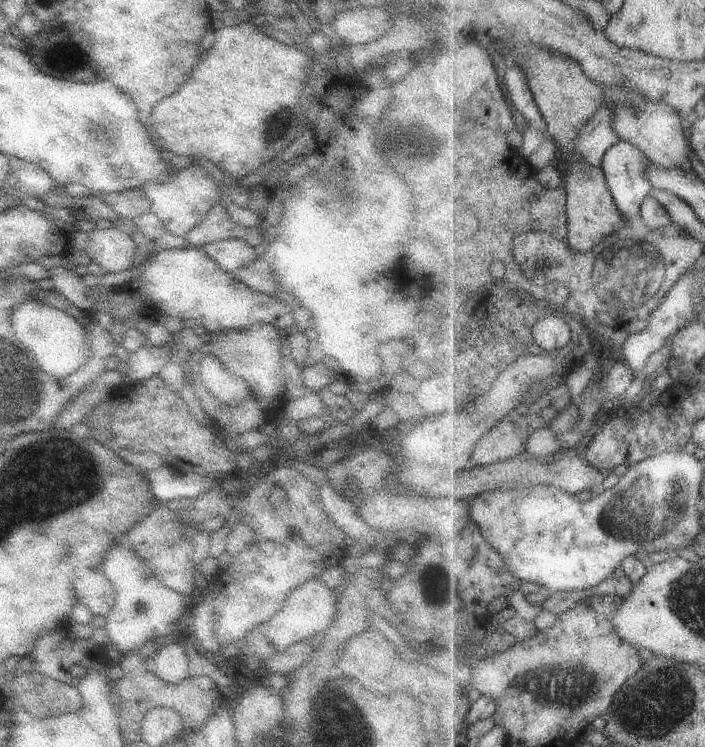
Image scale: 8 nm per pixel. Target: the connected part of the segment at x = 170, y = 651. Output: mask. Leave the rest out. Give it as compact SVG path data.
M181 641L161 643L160 650L152 663L152 670L162 681L169 684L180 684L190 677L188 668L188 656Z

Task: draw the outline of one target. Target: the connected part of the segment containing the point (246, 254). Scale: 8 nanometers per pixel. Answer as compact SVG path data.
M238 239L216 240L206 244L203 250L224 271L232 274L260 257L246 240Z

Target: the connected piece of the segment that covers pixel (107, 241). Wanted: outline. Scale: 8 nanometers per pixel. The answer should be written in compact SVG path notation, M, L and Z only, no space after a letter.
M102 224L89 233L85 252L105 273L120 273L131 268L137 249L130 235Z

